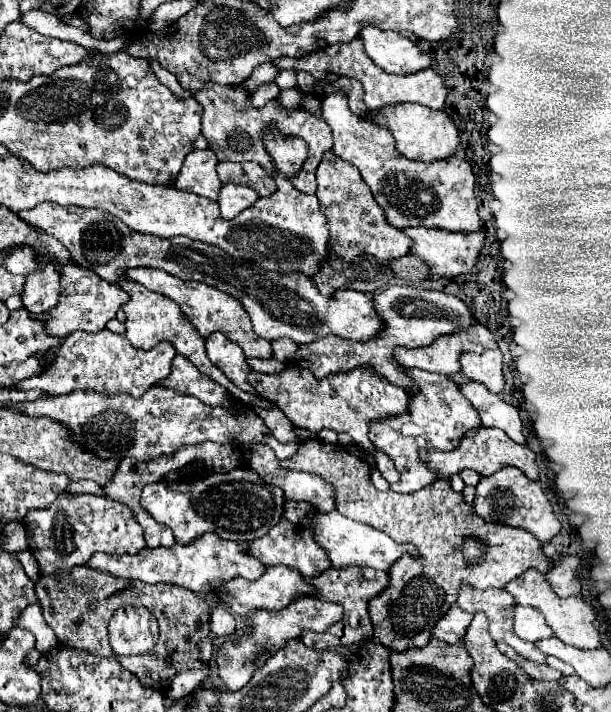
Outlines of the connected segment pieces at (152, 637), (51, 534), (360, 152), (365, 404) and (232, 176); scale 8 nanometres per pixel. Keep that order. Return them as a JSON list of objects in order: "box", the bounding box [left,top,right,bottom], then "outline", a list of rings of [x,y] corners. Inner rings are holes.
[{"box":[111,606,159,656],"outline":[[[121,606],[111,618],[111,650],[115,656],[139,656],[159,640],[157,618],[143,606]]]},{"box":[23,492,145,576],"outline":[[[61,492],[53,506],[45,510],[31,510],[23,524],[31,532],[33,554],[43,576],[69,574],[73,568],[71,564],[85,564],[85,560],[89,560],[95,552],[137,554],[145,548],[141,526],[133,520],[133,512],[125,504],[95,494],[67,498],[67,494]]]},{"box":[321,94,481,232],"outline":[[[329,94],[321,102],[323,118],[333,130],[333,152],[351,162],[371,188],[373,198],[381,206],[385,220],[397,228],[401,226],[427,226],[445,228],[451,232],[475,232],[481,230],[477,200],[475,200],[475,176],[463,158],[449,156],[443,160],[423,162],[409,160],[393,148],[393,138],[385,128],[373,126],[361,116],[353,114],[343,94]]]},{"box":[247,366,409,484],"outline":[[[287,366],[279,374],[251,372],[247,376],[247,380],[259,396],[263,396],[265,400],[277,402],[279,410],[283,410],[285,416],[297,428],[305,428],[313,434],[319,434],[323,428],[331,428],[335,432],[347,432],[349,436],[353,436],[355,444],[363,446],[365,450],[373,452],[377,456],[377,470],[383,474],[383,478],[389,484],[399,482],[399,474],[397,474],[393,462],[389,460],[387,454],[377,452],[373,448],[367,434],[369,434],[369,422],[371,420],[407,412],[409,396],[403,388],[381,378],[375,370],[371,370],[371,366],[353,368],[353,370],[347,370],[347,372],[341,372],[341,374],[329,374],[321,380],[317,376],[313,376],[311,370],[307,370],[307,368]]]},{"box":[217,162,275,196],"outline":[[[219,162],[217,174],[223,184],[245,184],[253,188],[259,196],[269,196],[275,192],[275,182],[269,178],[269,174],[265,174],[265,168],[257,166],[255,162]]]}]

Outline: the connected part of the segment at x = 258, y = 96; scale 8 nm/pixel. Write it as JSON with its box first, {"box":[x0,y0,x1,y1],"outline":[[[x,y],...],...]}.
{"box":[249,82,279,108],"outline":[[[269,82],[269,84],[259,86],[259,88],[249,96],[249,100],[251,100],[251,104],[255,104],[255,108],[263,108],[267,102],[275,100],[277,94],[279,94],[279,88],[277,88],[273,82]]]}

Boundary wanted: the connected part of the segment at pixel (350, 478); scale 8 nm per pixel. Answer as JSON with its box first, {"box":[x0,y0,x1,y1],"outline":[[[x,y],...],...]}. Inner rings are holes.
{"box":[281,438,549,652],"outline":[[[319,438],[299,442],[297,454],[283,460],[281,466],[321,476],[335,488],[335,504],[343,516],[369,524],[395,542],[409,542],[419,548],[417,560],[405,554],[389,568],[387,588],[369,600],[375,640],[395,652],[425,646],[433,634],[433,626],[457,600],[457,592],[463,584],[479,590],[505,588],[507,582],[521,576],[527,568],[537,568],[539,572],[549,568],[547,556],[541,552],[543,544],[537,542],[533,534],[521,528],[485,522],[473,512],[473,506],[463,502],[461,494],[451,490],[449,480],[435,480],[411,494],[379,492],[371,482],[369,466],[365,466],[359,456],[351,454],[341,444],[329,444]],[[467,538],[479,538],[485,546],[477,562],[467,562],[463,556]]]}

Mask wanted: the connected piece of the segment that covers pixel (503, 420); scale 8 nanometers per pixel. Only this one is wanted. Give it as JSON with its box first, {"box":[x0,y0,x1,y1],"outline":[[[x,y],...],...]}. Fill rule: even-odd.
{"box":[459,380,525,444],"outline":[[[473,380],[459,384],[459,390],[479,412],[481,426],[501,428],[511,440],[525,444],[519,410],[513,404],[505,402],[501,396],[489,392],[483,384]]]}

